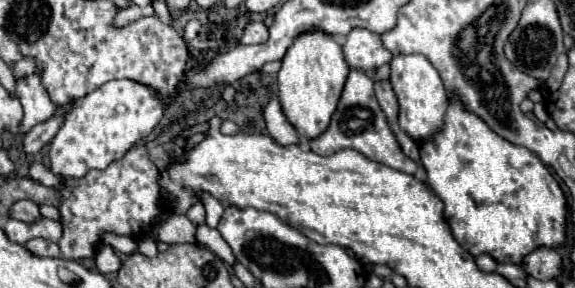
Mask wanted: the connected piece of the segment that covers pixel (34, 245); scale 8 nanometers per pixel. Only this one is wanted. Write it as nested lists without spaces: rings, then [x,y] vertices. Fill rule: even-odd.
[[[31,239],[29,243],[25,243],[25,249],[37,257],[59,257],[61,255],[59,245],[49,243],[47,239]]]

